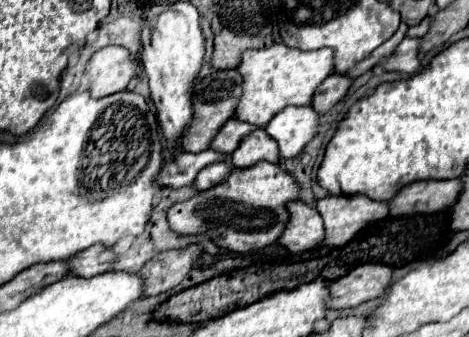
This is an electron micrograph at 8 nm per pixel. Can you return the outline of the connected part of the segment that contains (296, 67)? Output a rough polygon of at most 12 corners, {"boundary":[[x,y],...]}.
{"boundary":[[248,51],[236,119],[254,125],[310,105],[334,51]]}

